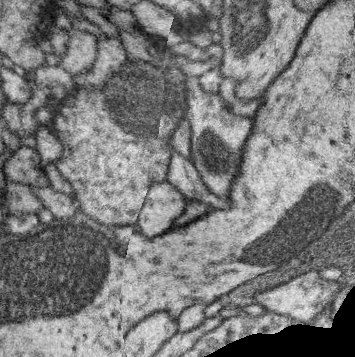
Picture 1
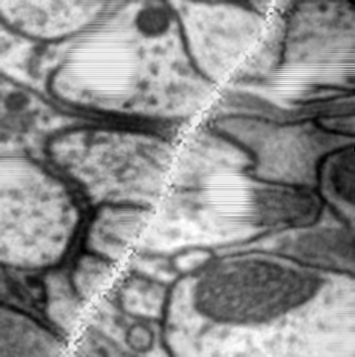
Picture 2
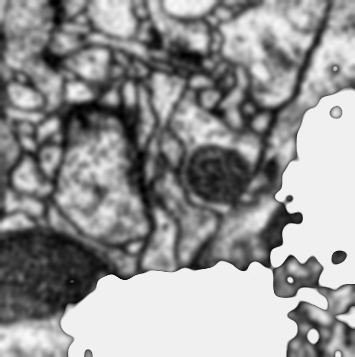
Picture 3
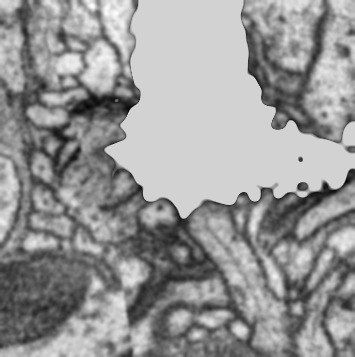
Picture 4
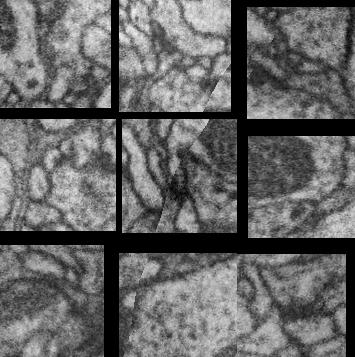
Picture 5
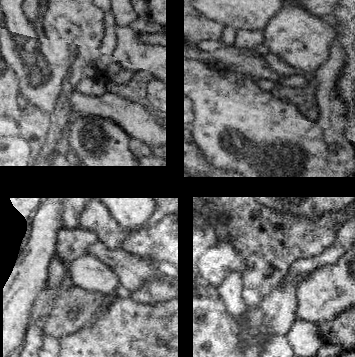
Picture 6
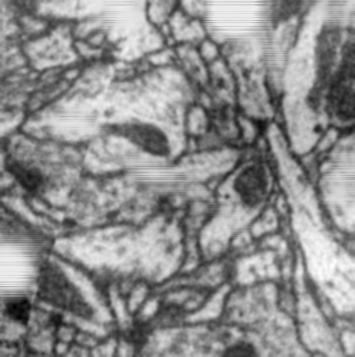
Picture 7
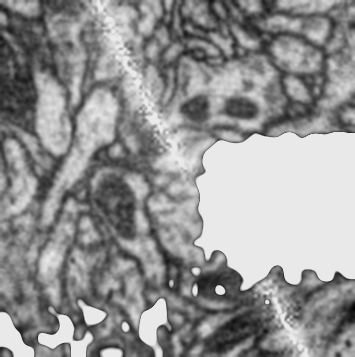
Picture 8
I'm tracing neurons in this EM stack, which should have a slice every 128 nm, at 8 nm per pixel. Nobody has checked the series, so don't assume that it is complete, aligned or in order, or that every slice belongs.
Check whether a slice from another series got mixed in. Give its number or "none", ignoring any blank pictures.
2

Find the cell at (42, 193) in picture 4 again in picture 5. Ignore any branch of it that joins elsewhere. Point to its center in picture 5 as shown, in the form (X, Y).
(40, 214)

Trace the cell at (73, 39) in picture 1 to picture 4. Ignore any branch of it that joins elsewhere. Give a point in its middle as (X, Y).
(101, 78)

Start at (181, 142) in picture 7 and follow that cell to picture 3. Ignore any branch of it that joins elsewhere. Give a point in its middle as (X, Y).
(218, 173)

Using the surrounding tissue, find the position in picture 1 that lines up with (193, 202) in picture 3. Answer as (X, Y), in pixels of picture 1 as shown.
(199, 182)

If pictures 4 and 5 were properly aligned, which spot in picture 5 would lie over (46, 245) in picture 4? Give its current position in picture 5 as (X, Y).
(26, 251)

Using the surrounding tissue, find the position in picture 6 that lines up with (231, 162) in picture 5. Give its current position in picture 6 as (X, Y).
(264, 202)

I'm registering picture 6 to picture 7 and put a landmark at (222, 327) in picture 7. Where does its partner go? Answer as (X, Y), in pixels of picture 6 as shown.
(146, 338)

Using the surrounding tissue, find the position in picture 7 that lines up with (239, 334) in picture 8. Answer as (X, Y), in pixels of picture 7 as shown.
(98, 333)

